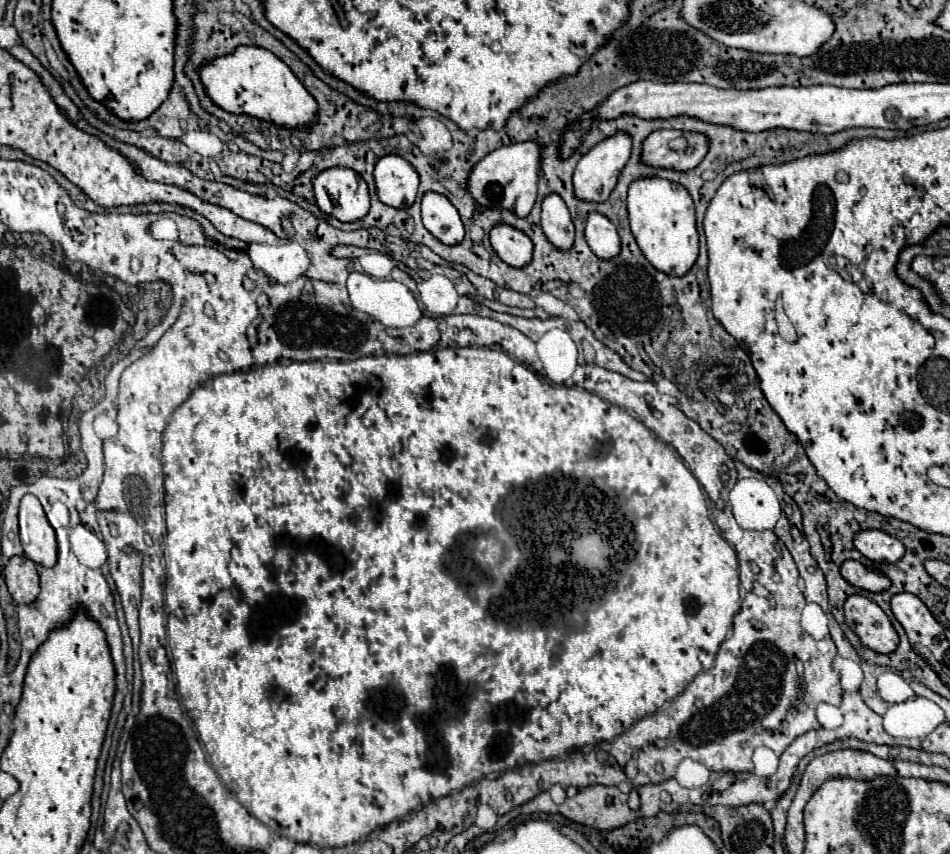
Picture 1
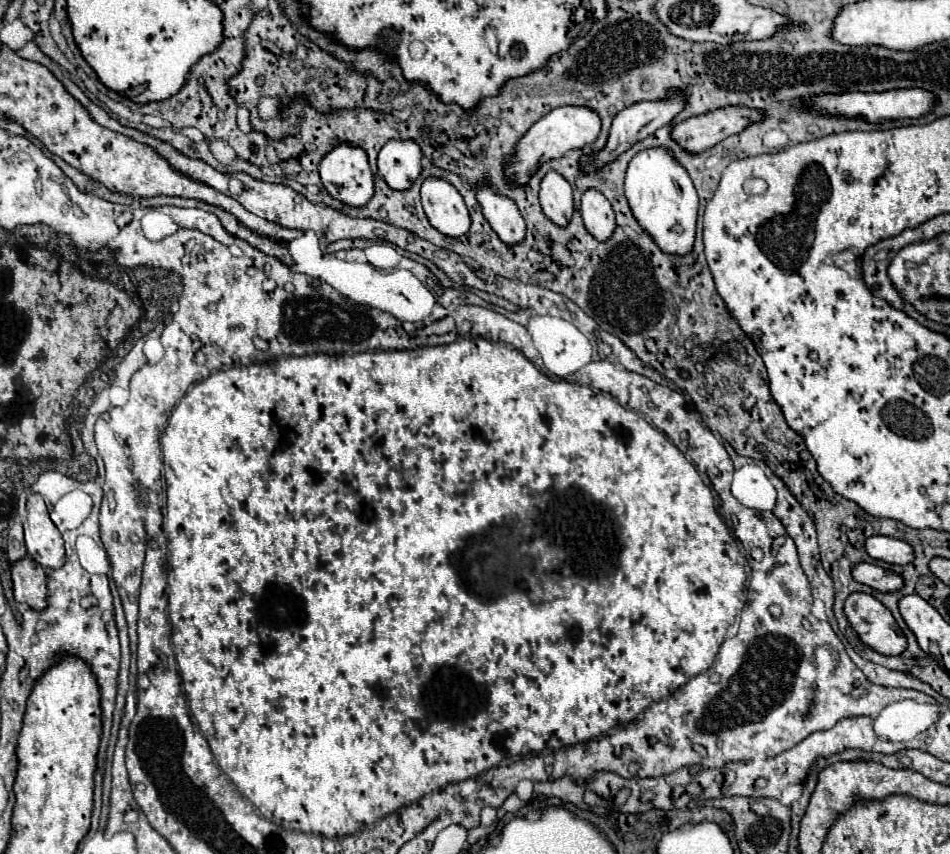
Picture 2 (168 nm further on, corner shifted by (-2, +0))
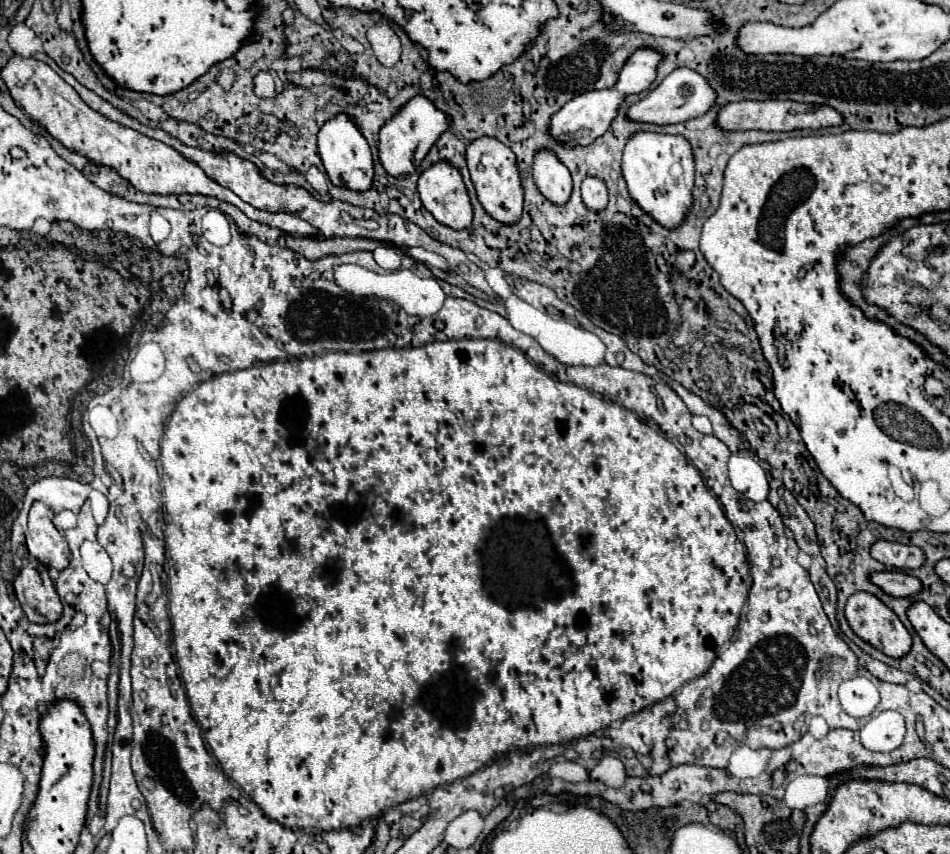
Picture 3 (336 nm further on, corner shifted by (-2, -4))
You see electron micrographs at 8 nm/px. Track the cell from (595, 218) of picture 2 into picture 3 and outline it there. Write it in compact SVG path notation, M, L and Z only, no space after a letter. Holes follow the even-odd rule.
M585 178L583 186L581 186L581 194L583 194L585 206L593 212L601 212L609 204L607 188L599 178Z

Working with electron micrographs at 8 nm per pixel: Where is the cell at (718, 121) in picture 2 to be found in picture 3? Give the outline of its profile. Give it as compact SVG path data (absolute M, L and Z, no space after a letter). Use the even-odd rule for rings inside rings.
M741 100L741 102L725 104L717 114L717 126L721 126L721 130L727 130L727 132L737 132L737 130L789 132L789 130L801 130L801 128L817 130L817 128L827 128L827 126L837 126L841 122L843 122L841 114L829 106L811 108L809 104L799 104L791 100L765 100L765 102Z

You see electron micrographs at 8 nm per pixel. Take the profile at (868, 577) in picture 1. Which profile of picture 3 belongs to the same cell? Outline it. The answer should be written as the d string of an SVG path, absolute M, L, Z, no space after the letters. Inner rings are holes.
M873 572L869 580L879 586L885 594L895 598L907 598L921 590L921 582L905 572Z

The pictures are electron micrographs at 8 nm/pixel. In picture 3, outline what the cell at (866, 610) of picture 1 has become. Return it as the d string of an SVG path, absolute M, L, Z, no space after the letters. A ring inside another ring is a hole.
M857 592L853 594L847 604L845 604L845 618L851 626L851 630L865 642L869 642L871 646L875 646L877 650L881 650L883 654L891 656L891 658L903 658L909 650L911 650L911 636L907 632L907 628L899 622L897 614L893 610L889 610L879 598L875 598L873 594L867 592Z

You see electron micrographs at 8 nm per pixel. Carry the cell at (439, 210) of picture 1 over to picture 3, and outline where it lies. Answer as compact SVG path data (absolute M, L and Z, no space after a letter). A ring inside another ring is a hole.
M439 162L439 164L433 164L431 168L427 168L421 176L419 176L419 198L425 206L425 210L441 224L453 228L453 230L465 230L471 226L471 220L473 220L473 208L471 208L471 202L469 202L469 196L467 196L467 190L465 190L465 184L461 180L461 174L457 168L453 168L451 164L447 162Z

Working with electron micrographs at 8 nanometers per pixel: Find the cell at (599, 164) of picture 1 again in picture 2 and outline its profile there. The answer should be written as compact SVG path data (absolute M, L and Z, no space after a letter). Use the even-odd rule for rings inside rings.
M671 88L669 90L669 96L665 100L655 100L655 102L635 102L627 108L623 108L615 120L613 120L613 126L611 126L611 132L609 132L609 140L607 140L607 146L601 150L601 154L593 154L593 158L585 158L585 166L589 166L589 162L593 162L593 166L601 166L601 162L609 162L609 158L615 158L617 154L621 154L621 150L627 150L633 142L639 142L641 138L647 138L651 136L657 128L661 126L667 126L683 108L685 108L687 100L685 100L685 90L681 88Z

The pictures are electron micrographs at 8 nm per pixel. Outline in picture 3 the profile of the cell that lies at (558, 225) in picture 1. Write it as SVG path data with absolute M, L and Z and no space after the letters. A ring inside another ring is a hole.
M543 150L535 154L533 162L533 180L539 192L555 206L563 206L571 198L571 174L569 170L557 160L555 154Z

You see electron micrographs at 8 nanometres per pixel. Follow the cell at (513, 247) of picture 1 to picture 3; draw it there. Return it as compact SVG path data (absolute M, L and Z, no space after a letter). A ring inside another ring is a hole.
M479 138L467 146L467 166L483 210L505 226L517 224L523 210L523 188L515 164L515 154L495 138Z

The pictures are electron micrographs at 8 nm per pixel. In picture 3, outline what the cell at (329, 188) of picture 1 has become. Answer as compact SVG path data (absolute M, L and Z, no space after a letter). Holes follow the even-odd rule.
M339 114L333 120L325 122L319 130L319 156L323 160L325 172L329 180L339 188L349 188L355 192L365 192L373 184L373 160L371 160L371 148L355 122L347 114Z

